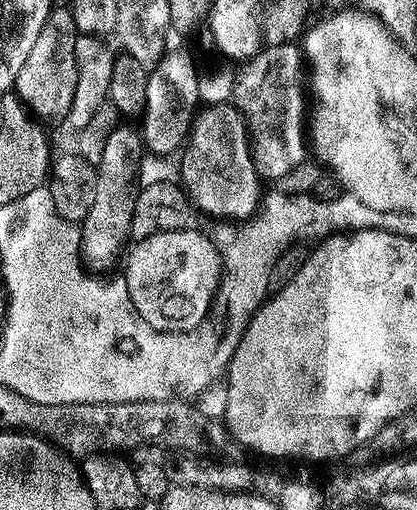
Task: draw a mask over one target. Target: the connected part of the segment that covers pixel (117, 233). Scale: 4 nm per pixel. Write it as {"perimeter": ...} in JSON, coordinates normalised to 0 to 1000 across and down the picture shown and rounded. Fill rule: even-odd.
{"perimeter":[[[283,243],[247,282],[247,306],[228,322],[233,343],[218,349],[218,378],[211,382],[211,404],[204,427],[189,437],[189,461],[194,473],[194,512],[206,531],[223,533],[230,522],[252,522],[259,514],[271,514],[293,504],[314,461],[314,416],[319,414],[319,392],[324,386],[324,363],[319,355],[329,349],[329,300],[341,300],[343,280],[338,265],[326,253],[319,255],[297,243]]]}

